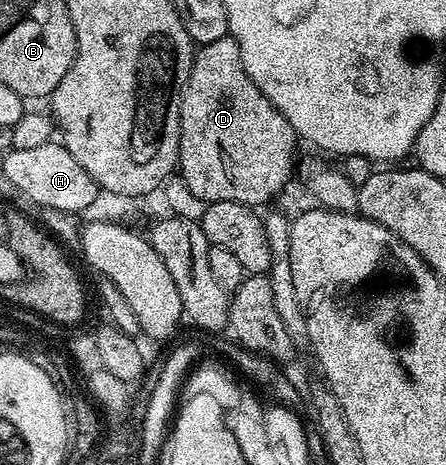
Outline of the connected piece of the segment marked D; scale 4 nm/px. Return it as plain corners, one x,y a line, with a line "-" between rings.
230,35
219,38
219,42
200,45
193,57
193,65
185,88
181,91
181,133
177,163
179,174
187,187
203,198
205,205
215,202
239,202
251,209
265,204
285,188
293,176
293,155
297,152
297,132
275,110
273,103
251,82
247,70
243,70
243,58
239,46

